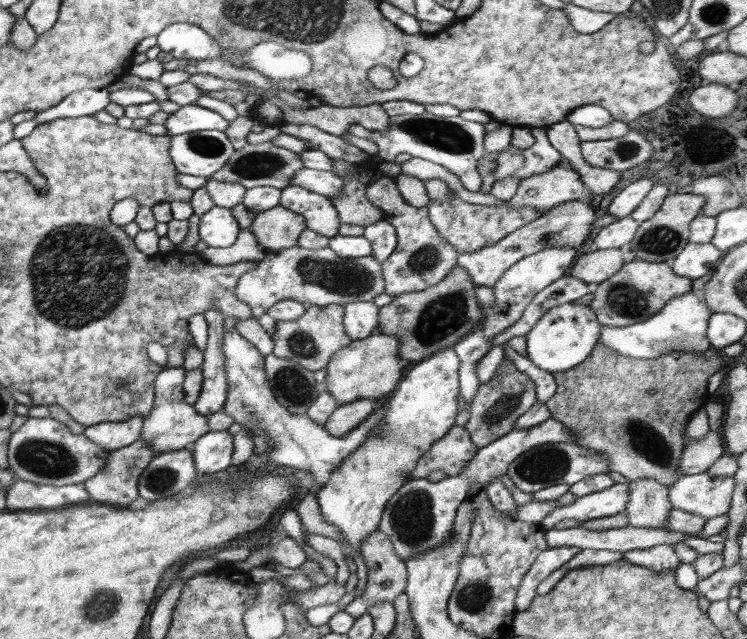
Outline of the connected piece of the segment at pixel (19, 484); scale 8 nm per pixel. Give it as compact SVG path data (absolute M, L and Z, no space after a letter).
M16 478L6 493L6 510L38 510L38 508L57 510L90 502L90 494L86 492L83 483L50 486Z

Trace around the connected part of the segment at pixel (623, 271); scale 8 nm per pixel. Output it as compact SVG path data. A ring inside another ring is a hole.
M636 258L634 261L623 263L622 268L608 280L598 283L589 308L595 313L601 325L625 327L644 322L660 312L670 300L691 292L693 290L691 281L689 278L674 274L669 262L648 262Z

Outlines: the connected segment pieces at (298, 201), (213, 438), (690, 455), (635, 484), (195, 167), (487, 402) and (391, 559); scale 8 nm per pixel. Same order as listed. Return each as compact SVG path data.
M288 186L281 191L280 206L305 219L305 226L328 238L339 234L341 225L334 204L327 197L300 186Z
M226 431L206 432L196 440L192 454L198 477L232 470L233 439Z
M712 431L684 442L678 470L684 476L708 472L708 468L726 451L720 431Z
M644 477L629 482L628 503L625 514L628 524L640 528L666 528L672 504L668 498L669 488L660 481Z
M221 130L172 135L169 156L181 174L210 179L234 155L231 140Z
M504 358L494 380L478 386L478 392L470 404L470 420L464 428L470 433L472 443L482 449L514 429L514 421L536 403L536 384L524 372L520 372L512 360Z
M379 529L374 530L360 548L367 566L367 583L361 595L366 606L393 603L396 596L405 592L408 578L405 562L396 556L392 542Z

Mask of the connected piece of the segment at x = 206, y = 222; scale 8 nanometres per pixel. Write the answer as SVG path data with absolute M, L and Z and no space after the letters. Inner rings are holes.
M214 205L200 217L199 236L209 247L229 247L240 233L240 226L231 209Z

